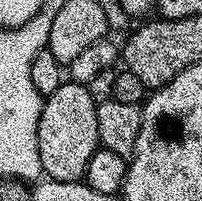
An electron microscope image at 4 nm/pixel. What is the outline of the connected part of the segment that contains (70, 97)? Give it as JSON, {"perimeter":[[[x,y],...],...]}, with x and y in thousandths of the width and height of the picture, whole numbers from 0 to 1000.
{"perimeter":[[[307,403],[307,428],[218,473],[193,577],[183,692],[193,796],[228,891],[272,905],[396,905],[431,856],[431,811],[500,726],[490,697],[490,587],[480,507],[450,478],[436,428]]]}

